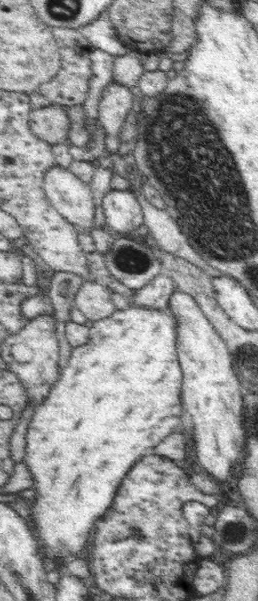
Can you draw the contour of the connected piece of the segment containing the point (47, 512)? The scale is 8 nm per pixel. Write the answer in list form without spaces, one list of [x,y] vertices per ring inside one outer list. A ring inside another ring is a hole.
[[[130,304],[127,309],[116,310],[111,316],[99,319],[93,322],[89,328],[89,341],[82,346],[72,349],[71,356],[68,358],[68,364],[61,369],[58,381],[50,387],[48,397],[34,409],[34,413],[28,423],[26,433],[25,456],[22,460],[28,470],[34,476],[34,489],[37,491],[37,497],[30,501],[31,517],[34,519],[34,525],[29,525],[32,534],[36,536],[37,541],[41,541],[39,545],[39,553],[41,555],[48,554],[50,559],[54,560],[59,570],[62,568],[62,562],[66,563],[76,556],[87,552],[87,540],[90,531],[95,527],[95,521],[104,515],[104,512],[112,505],[116,492],[123,482],[127,471],[141,458],[144,457],[146,449],[156,447],[158,443],[162,443],[162,439],[172,432],[177,431],[183,426],[180,423],[184,417],[182,402],[180,402],[180,393],[182,393],[182,369],[178,363],[178,353],[176,347],[178,340],[178,332],[176,332],[176,316],[170,308],[144,308]]]

